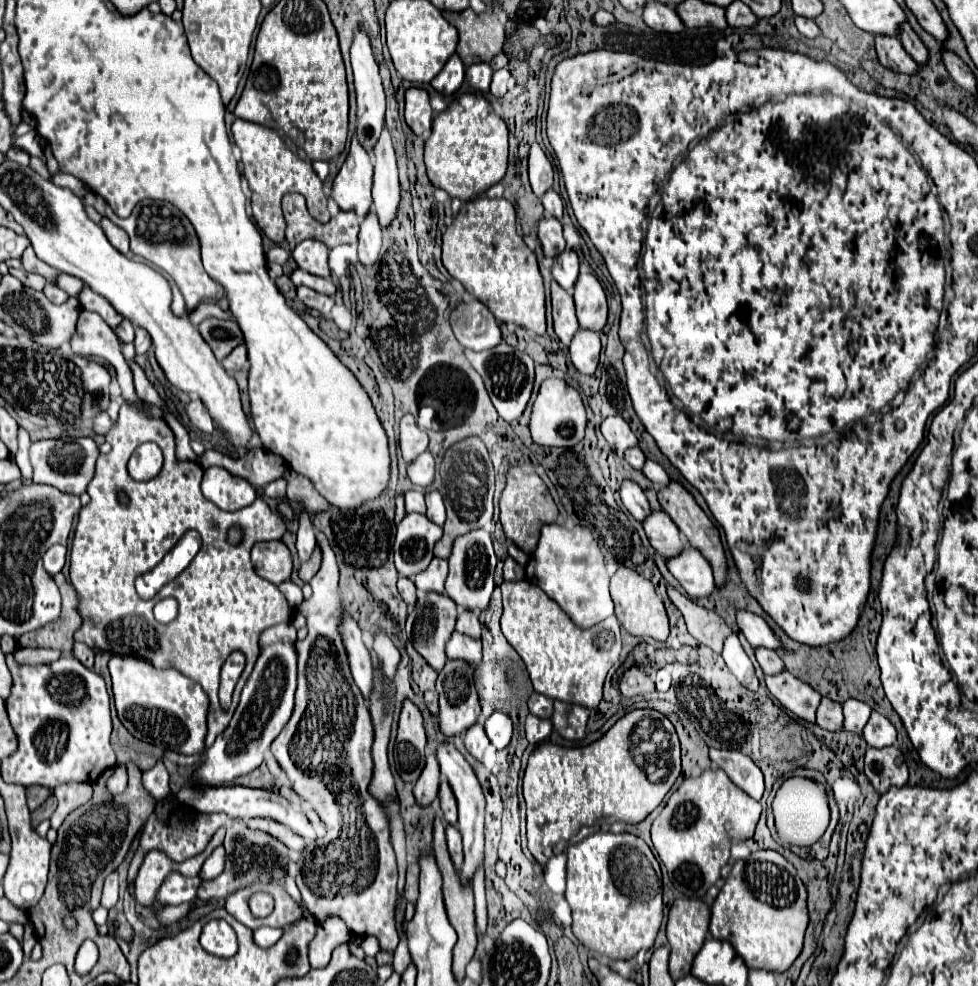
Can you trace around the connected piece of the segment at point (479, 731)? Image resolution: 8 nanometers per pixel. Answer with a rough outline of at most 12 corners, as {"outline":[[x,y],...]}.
{"outline":[[479,720],[465,732],[467,748],[477,760],[483,758],[489,738]]}

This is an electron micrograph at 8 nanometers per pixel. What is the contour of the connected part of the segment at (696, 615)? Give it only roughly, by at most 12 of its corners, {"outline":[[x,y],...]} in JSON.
{"outline":[[667,586],[689,634],[721,652],[731,628],[715,612]]}

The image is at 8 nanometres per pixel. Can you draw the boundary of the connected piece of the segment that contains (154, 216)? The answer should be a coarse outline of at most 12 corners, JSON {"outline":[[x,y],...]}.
{"outline":[[93,192],[85,204],[123,228],[133,254],[175,280],[189,310],[225,296],[199,260],[179,208],[145,198],[125,220]]}

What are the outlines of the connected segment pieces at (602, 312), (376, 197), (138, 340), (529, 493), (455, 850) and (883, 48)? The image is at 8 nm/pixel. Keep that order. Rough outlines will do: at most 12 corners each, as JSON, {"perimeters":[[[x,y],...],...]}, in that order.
{"perimeters":[[[579,274],[573,296],[581,328],[599,332],[607,298],[593,274]],[[391,134],[373,148],[373,208],[389,226],[399,204]],[[135,328],[135,350],[145,354],[151,348],[151,336],[145,328]],[[509,468],[499,500],[503,532],[535,550],[557,506],[543,480]],[[447,824],[447,846],[453,864],[463,866],[463,840],[457,826]],[[875,36],[879,62],[893,72],[915,74],[917,62],[897,36]]]}

